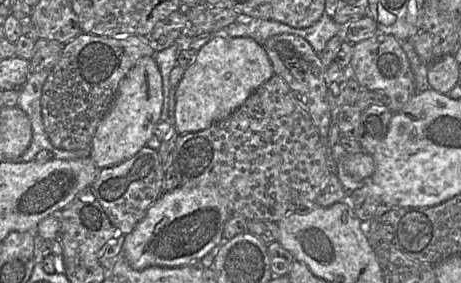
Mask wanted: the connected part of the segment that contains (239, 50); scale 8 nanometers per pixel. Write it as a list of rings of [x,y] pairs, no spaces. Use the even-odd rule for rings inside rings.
[[[217,36],[201,47],[193,64],[185,69],[178,84],[175,112],[175,129],[178,134],[198,132],[209,128],[236,111],[247,98],[274,75],[271,61],[264,47],[250,37]]]

